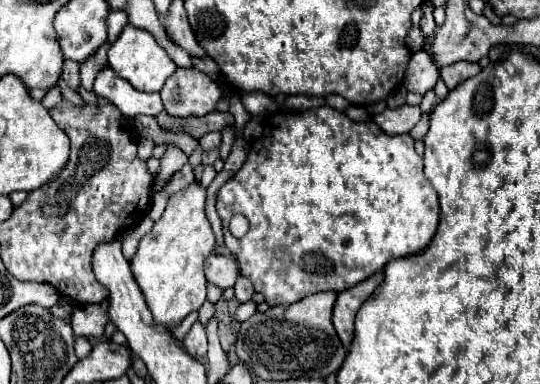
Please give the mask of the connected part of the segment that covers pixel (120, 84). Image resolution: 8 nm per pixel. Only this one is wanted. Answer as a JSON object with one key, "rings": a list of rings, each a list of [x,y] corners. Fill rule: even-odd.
{"rings":[[[104,67],[92,85],[92,93],[112,101],[122,115],[136,117],[136,115],[160,115],[164,105],[160,103],[160,93],[142,93],[136,91],[126,79],[118,77],[112,67]]]}

